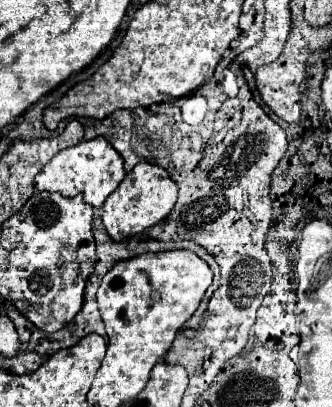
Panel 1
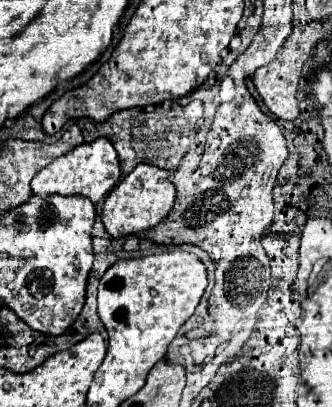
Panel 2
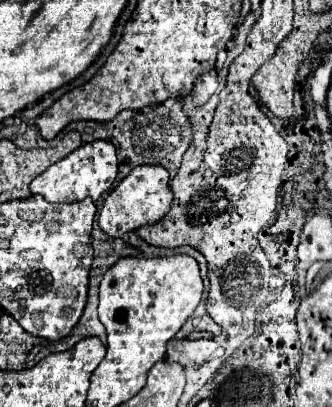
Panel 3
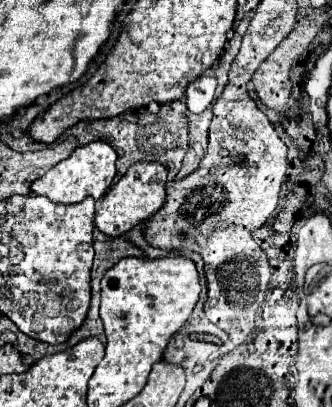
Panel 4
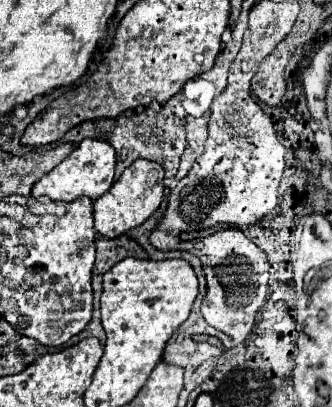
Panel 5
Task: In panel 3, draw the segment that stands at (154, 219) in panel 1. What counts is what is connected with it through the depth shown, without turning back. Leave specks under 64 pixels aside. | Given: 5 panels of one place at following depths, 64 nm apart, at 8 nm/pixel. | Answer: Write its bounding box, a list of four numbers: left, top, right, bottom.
[98,164,172,238]

